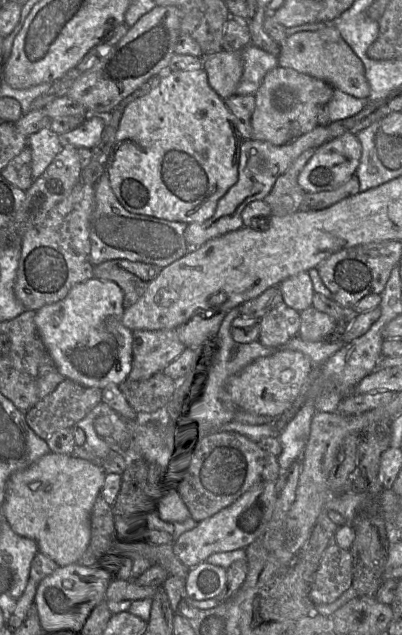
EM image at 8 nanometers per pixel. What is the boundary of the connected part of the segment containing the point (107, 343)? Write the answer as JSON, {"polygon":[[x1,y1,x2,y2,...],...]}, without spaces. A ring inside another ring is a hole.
{"polygon":[[90,278,74,285,62,300,35,312,38,333,64,378,100,389,127,379,132,365,133,331,121,322,122,302,122,290,115,282]]}

